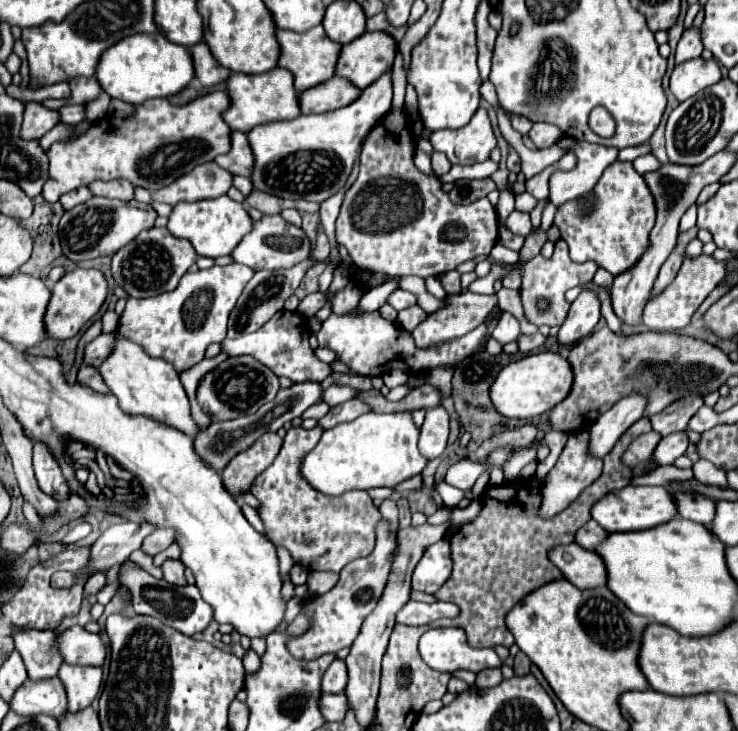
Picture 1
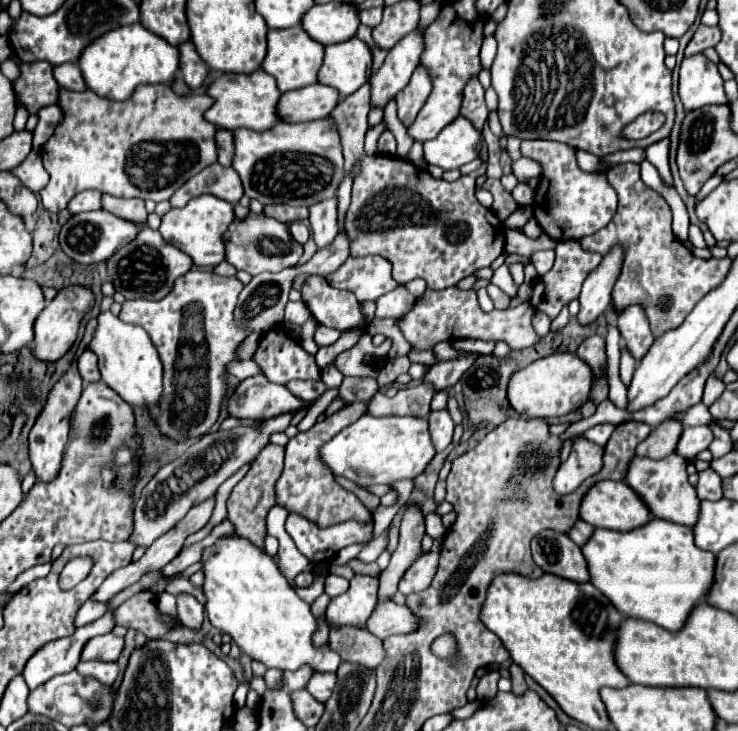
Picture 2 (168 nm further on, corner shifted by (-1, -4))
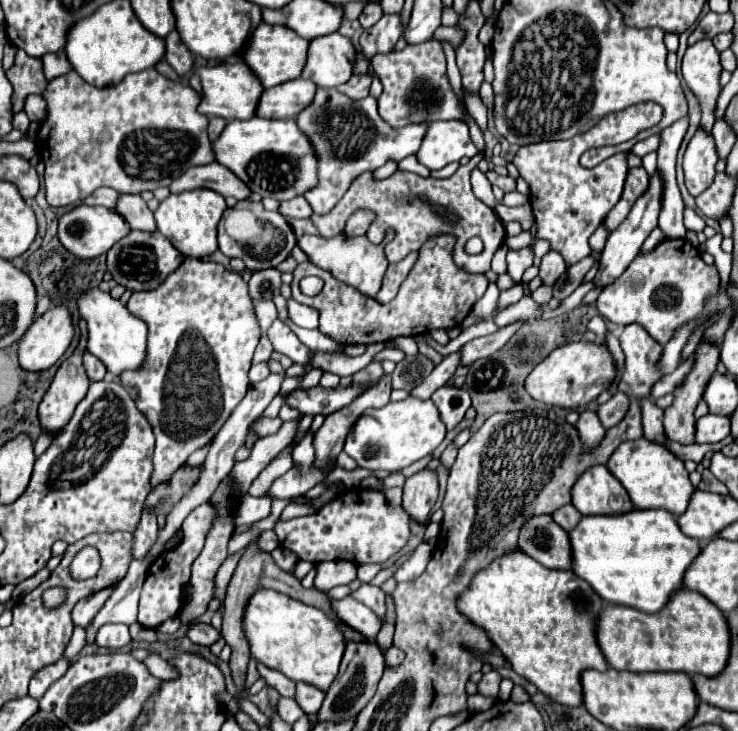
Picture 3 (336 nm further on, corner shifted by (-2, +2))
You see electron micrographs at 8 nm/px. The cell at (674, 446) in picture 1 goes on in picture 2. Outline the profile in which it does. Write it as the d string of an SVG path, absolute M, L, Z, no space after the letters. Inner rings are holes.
M685 427L675 447L675 453L681 455L683 459L693 459L697 453L707 449L711 441L713 441L713 435L709 427Z

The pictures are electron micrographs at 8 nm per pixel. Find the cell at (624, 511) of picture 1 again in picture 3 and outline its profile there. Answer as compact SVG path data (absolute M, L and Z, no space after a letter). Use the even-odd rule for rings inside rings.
M594 465L576 481L572 505L582 515L620 515L634 509L628 493L604 465Z

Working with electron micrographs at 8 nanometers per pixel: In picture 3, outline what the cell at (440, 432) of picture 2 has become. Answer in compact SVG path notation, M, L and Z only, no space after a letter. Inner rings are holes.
M442 385L440 389L436 389L432 393L432 401L438 407L440 417L448 431L454 429L464 419L464 413L472 405L468 391L462 387L454 387L454 385Z

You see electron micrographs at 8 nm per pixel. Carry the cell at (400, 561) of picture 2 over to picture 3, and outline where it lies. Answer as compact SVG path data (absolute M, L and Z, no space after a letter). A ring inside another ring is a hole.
M422 469L416 475L408 477L404 483L404 511L418 523L424 523L430 517L432 505L438 499L438 475L432 469Z

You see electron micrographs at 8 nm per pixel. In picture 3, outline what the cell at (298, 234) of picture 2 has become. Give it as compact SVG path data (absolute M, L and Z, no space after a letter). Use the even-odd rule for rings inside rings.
M344 231L332 239L324 239L320 235L304 235L298 239L298 247L308 255L308 259L318 265L320 269L330 271L338 281L356 287L360 293L368 297L376 297L384 271L388 269L388 259L384 255L385 245L374 245L364 235L362 237L348 237Z

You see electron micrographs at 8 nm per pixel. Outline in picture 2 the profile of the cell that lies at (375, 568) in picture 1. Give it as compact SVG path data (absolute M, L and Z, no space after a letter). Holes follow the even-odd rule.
M355 575L349 589L343 595L331 599L327 607L327 621L333 627L365 627L377 605L377 587L379 577Z

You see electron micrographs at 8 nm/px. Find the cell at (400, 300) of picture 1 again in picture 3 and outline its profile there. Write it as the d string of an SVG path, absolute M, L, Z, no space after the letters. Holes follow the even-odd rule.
M410 253L408 257L404 257L404 261L388 265L388 271L384 275L382 287L380 287L378 295L376 295L378 303L390 303L396 297L400 283L408 277L408 273L410 273L412 265L416 263L416 259L418 259L418 253Z

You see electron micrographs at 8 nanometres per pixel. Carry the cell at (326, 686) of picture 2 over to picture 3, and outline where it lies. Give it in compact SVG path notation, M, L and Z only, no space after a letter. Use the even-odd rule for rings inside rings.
M296 683L296 703L306 715L316 713L320 709L322 701L324 701L324 693L322 691L312 689L306 683Z

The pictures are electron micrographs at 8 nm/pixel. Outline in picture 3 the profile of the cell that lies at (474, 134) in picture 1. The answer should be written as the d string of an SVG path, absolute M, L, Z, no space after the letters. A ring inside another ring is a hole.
M436 121L428 123L416 159L434 171L452 161L460 161L462 157L474 157L476 153L478 149L470 139L468 125L464 121Z

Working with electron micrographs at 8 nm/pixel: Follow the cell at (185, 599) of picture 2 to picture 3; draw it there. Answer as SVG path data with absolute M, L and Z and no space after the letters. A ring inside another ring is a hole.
M196 623L190 631L188 631L188 639L196 645L202 645L202 647L210 647L214 645L218 639L222 639L220 631L216 631L212 625L206 625L206 623Z

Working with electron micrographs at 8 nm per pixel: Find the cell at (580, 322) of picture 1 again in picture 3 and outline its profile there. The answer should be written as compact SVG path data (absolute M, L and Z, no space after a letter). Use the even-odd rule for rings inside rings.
M656 171L652 177L650 177L650 185L646 189L646 193L642 193L636 203L632 205L628 217L620 223L618 229L614 229L606 241L606 247L602 251L602 257L600 257L600 269L596 273L596 285L598 287L606 287L610 285L614 279L618 279L626 269L628 265L632 263L632 259L638 255L642 243L646 241L646 237L650 235L650 231L658 225L658 215L660 215L660 209L662 209L662 191L664 191L664 183L662 183L662 177L660 173Z

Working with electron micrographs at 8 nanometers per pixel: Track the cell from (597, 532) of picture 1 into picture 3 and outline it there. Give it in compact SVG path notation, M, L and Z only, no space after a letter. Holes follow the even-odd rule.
M564 505L564 507L560 507L560 509L556 509L556 513L552 513L552 519L564 529L564 531L570 531L570 529L574 529L576 527L576 523L580 521L580 513L576 511L576 507L574 505Z

